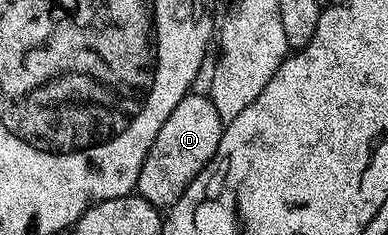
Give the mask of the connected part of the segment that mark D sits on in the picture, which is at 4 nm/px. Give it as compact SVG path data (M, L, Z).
M192 91L167 115L167 123L159 127L159 135L155 135L155 143L151 143L151 151L147 151L147 159L139 171L139 179L135 190L136 196L151 203L158 211L168 211L173 204L187 191L187 187L211 163L215 151L219 147L223 122L219 111L213 106L208 96L201 96Z

